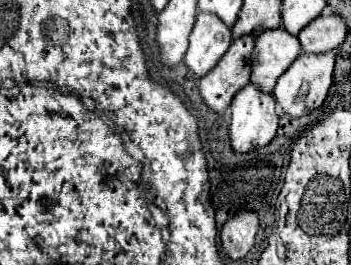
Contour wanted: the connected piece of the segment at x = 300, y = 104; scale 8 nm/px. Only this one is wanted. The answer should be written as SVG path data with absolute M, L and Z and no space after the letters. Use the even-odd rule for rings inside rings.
M335 50L333 52L325 52L325 54L299 54L299 58L293 62L293 66L289 66L289 70L285 70L285 74L281 74L281 78L277 80L277 86L273 90L275 100L281 104L281 108L285 110L285 114L299 118L305 116L313 110L317 110L331 86L331 76L333 76L333 64L335 64Z

